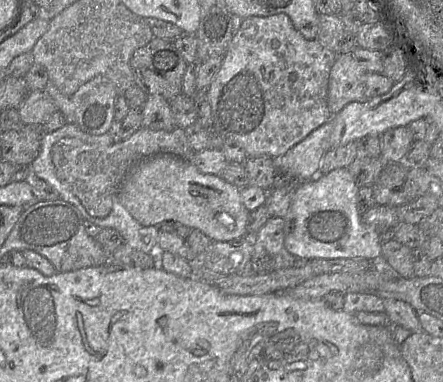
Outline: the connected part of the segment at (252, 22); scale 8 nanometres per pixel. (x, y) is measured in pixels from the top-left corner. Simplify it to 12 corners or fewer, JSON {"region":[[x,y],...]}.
{"region":[[286,14],[244,18],[213,125],[279,159],[332,118],[337,54]]}

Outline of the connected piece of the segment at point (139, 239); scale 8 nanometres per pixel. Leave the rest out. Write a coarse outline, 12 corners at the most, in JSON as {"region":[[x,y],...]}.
{"region":[[117,197],[104,218],[88,213],[85,220],[113,228],[124,243],[156,254],[159,226],[143,226]]}

